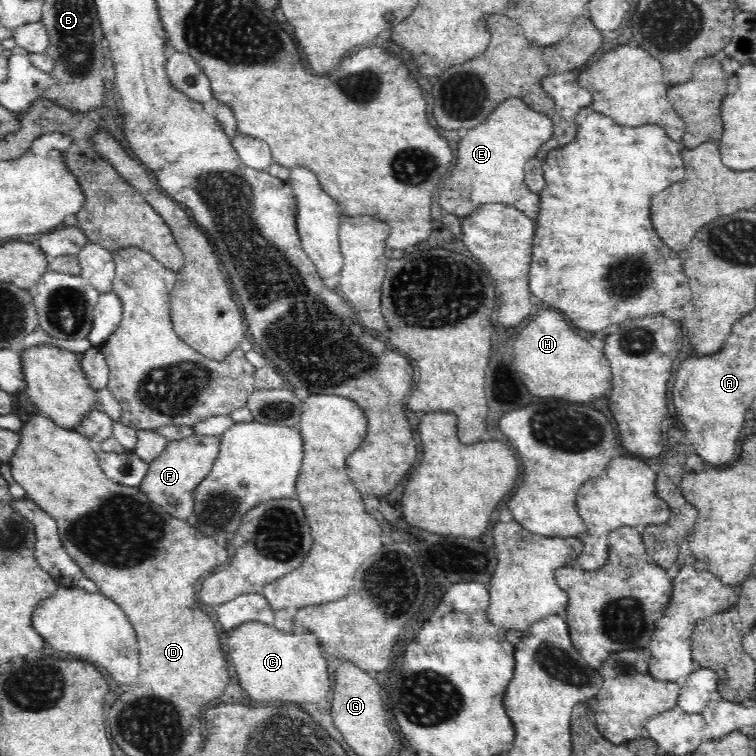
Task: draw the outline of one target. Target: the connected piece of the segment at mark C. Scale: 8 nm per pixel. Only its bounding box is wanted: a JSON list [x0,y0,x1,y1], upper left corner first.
[227,620,330,702]

